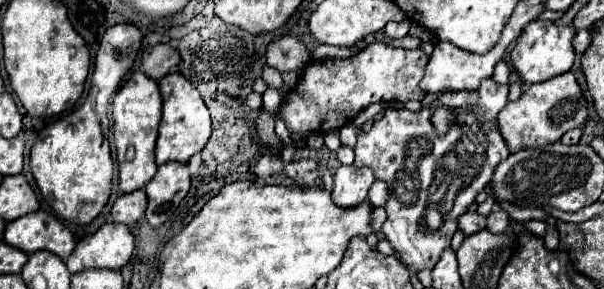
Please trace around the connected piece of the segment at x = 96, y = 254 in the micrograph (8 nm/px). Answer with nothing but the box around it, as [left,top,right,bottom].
[66,223,134,273]

